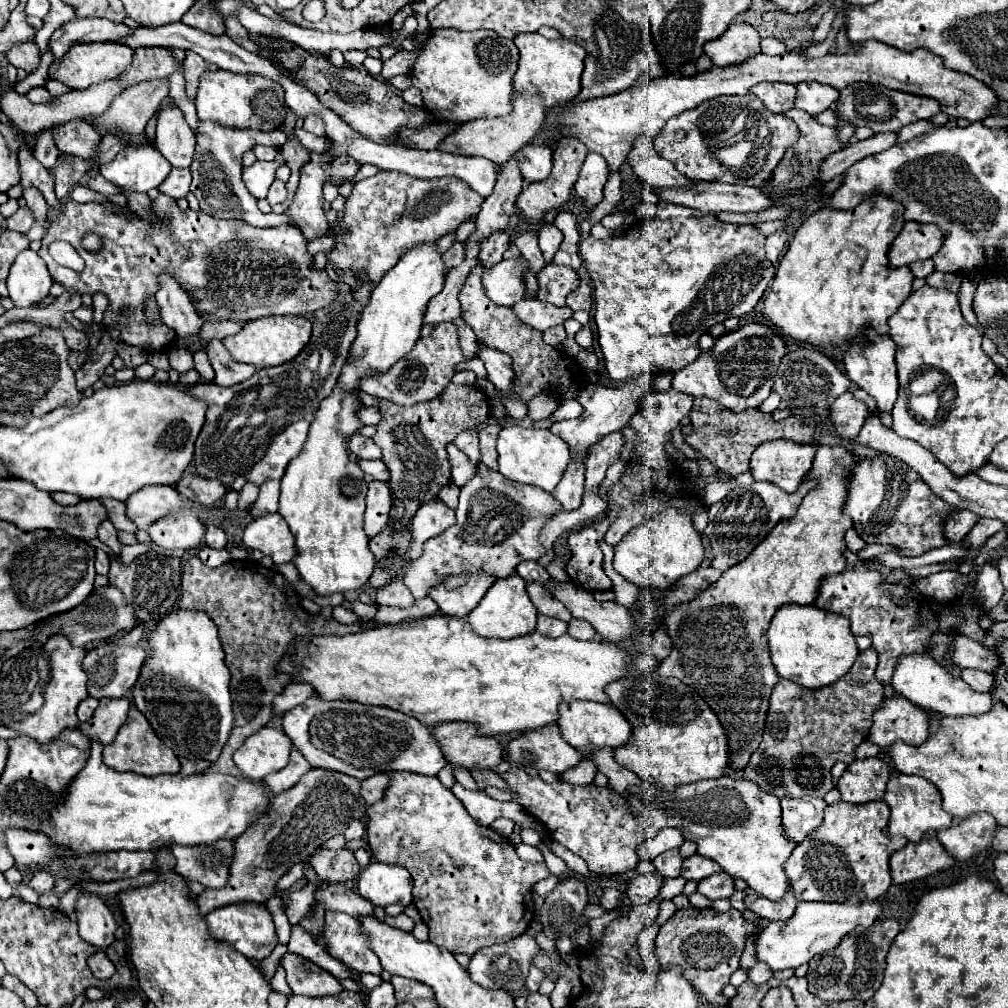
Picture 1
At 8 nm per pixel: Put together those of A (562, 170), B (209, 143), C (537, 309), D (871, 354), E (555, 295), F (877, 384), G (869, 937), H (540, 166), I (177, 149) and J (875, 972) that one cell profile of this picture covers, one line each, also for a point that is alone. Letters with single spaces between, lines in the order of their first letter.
A
B
C
D F
E
G J
H
I

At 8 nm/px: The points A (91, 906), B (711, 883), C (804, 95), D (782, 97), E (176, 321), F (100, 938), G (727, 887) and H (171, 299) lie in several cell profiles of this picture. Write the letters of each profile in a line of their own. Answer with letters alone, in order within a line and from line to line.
A F
B G
C
D
E H

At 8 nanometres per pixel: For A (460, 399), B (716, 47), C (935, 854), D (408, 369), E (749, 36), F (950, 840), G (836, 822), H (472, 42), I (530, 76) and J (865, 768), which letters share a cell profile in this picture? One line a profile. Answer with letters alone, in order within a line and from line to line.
A
B E
C
D
F
G
H
I
J

